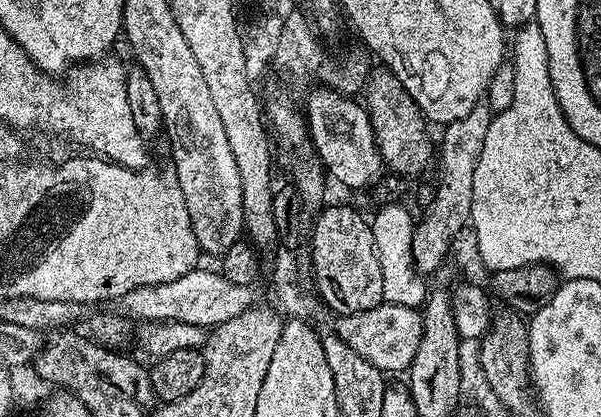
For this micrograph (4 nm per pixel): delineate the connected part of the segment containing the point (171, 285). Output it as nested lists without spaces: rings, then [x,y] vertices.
[[[198,268],[187,272],[187,276],[179,276],[179,280],[171,280],[167,284],[144,286],[127,292],[122,298],[116,299],[116,313],[134,323],[139,322],[138,324],[182,322],[206,328],[218,326],[227,320],[235,320],[235,316],[239,316],[244,310],[254,305],[254,287],[231,284],[224,274],[216,269],[213,270]]]

